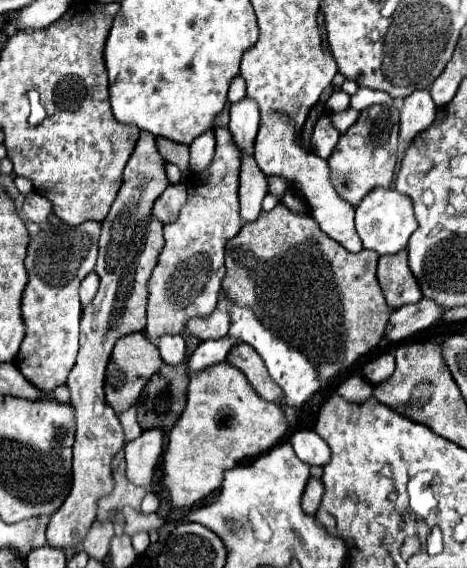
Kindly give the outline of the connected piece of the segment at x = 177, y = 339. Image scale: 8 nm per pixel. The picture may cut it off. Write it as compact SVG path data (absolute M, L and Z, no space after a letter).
M163 335L157 341L157 349L161 353L161 359L167 365L177 365L185 361L185 341L181 335Z

